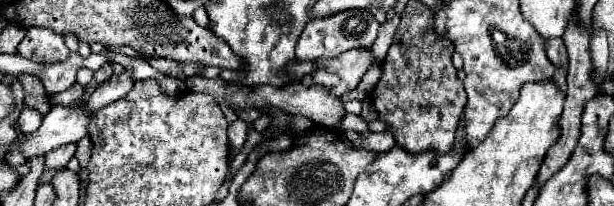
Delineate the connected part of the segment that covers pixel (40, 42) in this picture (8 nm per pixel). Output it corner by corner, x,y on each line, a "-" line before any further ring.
27,29
25,39
17,47
17,55
25,59
45,57
45,63
61,63
69,59
71,51
65,47
63,37
57,37
57,33
49,29

